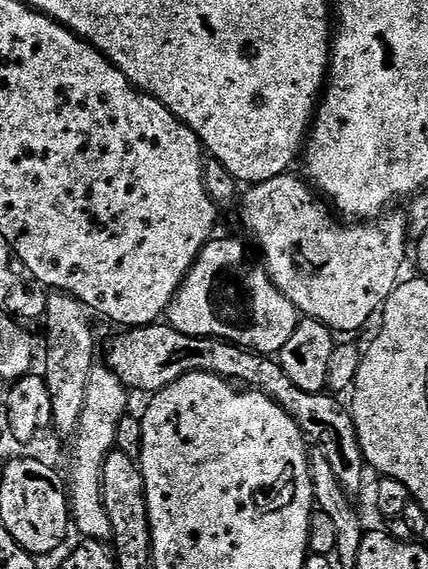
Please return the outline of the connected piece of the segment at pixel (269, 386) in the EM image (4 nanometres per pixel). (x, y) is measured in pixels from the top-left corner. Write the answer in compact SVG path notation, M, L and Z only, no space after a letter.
M153 324L120 332L108 346L106 365L129 391L145 390L145 395L148 396L174 384L187 374L216 374L233 384L254 389L283 408L299 424L305 439L313 443L320 442L319 453L326 456L334 476L338 476L345 490L355 492L364 478L366 463L364 454L360 451L358 432L354 428L351 413L345 407L343 410L331 393L302 392L302 388L298 388L294 380L286 376L275 357L253 354L250 350L243 350L241 346L223 342L221 338L191 338L178 332L173 326Z

